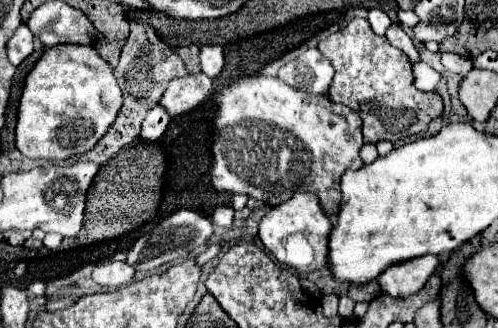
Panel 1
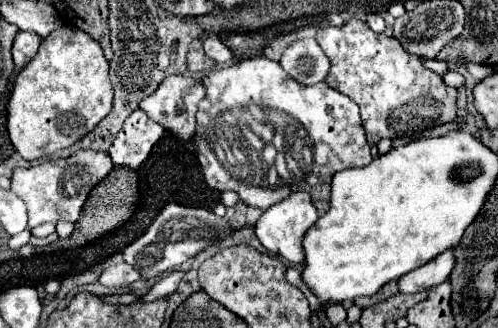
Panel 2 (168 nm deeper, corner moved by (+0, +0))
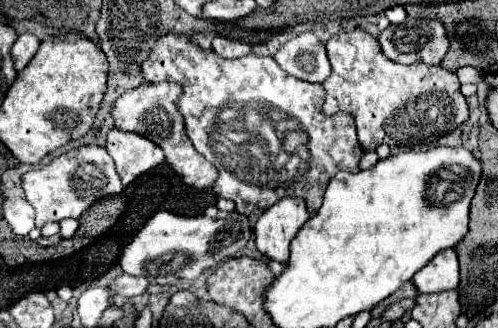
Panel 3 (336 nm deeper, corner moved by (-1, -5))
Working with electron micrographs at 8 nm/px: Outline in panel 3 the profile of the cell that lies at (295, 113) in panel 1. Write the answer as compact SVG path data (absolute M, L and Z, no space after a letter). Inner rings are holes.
M170 32L170 34L162 34L156 40L148 58L140 64L138 72L142 74L142 78L146 82L154 84L160 80L170 80L182 88L182 98L178 98L176 108L184 116L186 134L192 140L194 148L204 158L208 158L218 168L218 174L220 174L218 180L214 182L212 190L222 198L234 200L236 210L242 214L250 214L250 212L254 212L254 208L266 210L272 204L276 204L278 200L282 200L284 196L304 198L308 212L314 214L322 204L326 184L330 182L330 178L336 172L340 172L340 170L358 172L360 170L358 162L362 158L362 148L358 144L356 126L354 126L354 120L350 118L350 114L342 112L342 114L334 114L334 116L324 116L324 112L322 112L322 104L324 104L322 84L310 84L310 82L304 82L304 80L298 80L298 78L286 74L272 56L264 58L264 56L250 54L244 58L226 60L226 58L214 54L212 50L206 52L204 48L200 48L188 34ZM250 102L258 102L264 108L274 106L274 110L270 112L270 120L274 122L274 126L278 126L276 132L278 132L278 138L282 144L276 158L256 158L256 154L250 152L248 148L242 150L242 144L236 146L236 132L232 132L232 120L234 118L242 120L242 118L238 118L238 106L246 106Z

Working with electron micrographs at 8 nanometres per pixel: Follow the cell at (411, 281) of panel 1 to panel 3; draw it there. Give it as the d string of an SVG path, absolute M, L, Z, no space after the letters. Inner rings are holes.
M442 250L442 254L436 254L422 270L418 270L418 274L414 274L412 282L416 284L420 294L458 288L460 270L456 250Z

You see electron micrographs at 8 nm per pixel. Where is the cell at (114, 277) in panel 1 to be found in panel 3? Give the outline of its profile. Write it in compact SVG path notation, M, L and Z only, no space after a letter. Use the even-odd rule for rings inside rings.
M122 274L122 276L118 276L118 278L112 282L110 288L112 288L114 294L120 294L120 296L124 296L124 298L134 298L134 296L140 296L140 294L146 292L146 288L148 288L148 278Z

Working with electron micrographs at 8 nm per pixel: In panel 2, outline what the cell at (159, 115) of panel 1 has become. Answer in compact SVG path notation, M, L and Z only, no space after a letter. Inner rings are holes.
M141 109L131 113L127 121L123 123L123 129L117 133L109 155L115 165L125 165L131 169L137 169L147 155L151 153L153 145L161 139L163 127L155 121L149 121Z

